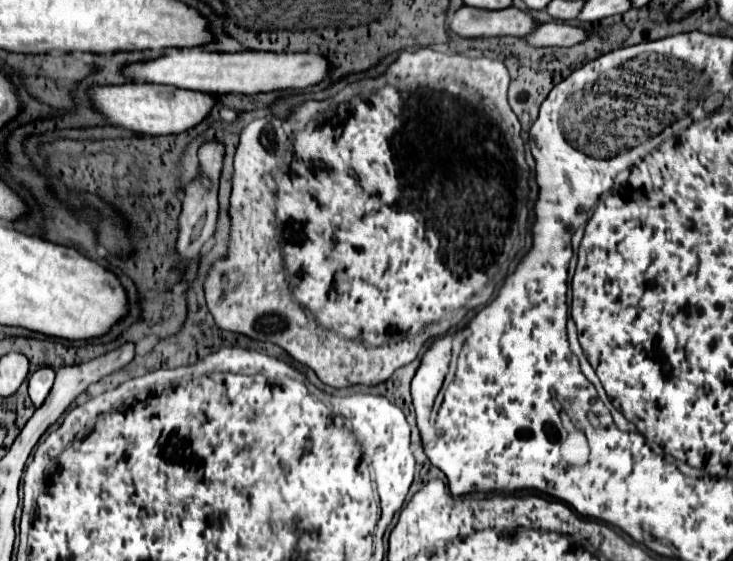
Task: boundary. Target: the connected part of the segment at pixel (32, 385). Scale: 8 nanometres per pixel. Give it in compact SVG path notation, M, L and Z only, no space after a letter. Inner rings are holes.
M39 367L31 377L29 377L29 397L35 407L41 407L45 397L49 395L53 387L55 371L51 367Z

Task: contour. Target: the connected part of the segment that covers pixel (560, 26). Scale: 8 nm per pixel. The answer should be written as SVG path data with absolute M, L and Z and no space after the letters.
M543 23L539 29L535 29L531 35L525 37L527 43L533 47L573 47L577 43L587 41L589 31L583 27L571 27L567 23Z

